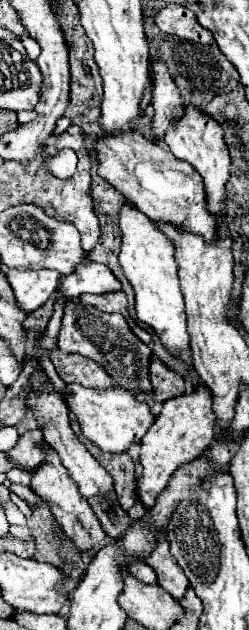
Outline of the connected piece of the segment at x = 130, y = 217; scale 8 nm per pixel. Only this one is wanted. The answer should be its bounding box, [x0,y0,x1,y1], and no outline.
[119,206,199,388]

